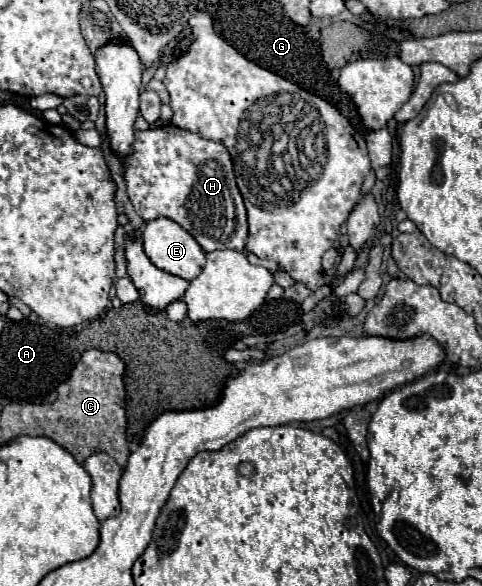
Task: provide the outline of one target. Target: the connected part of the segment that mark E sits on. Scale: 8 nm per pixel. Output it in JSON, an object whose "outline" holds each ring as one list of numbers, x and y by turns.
{"outline":[[155,218,155,220,147,222,147,226,141,234,141,240,143,240,143,250,145,250,147,258,157,268,161,268,169,274,175,274,185,280,193,280,195,276,201,274,201,270,205,266,205,252,197,244,197,240,185,228,181,228,177,222,173,222,169,218]]}

